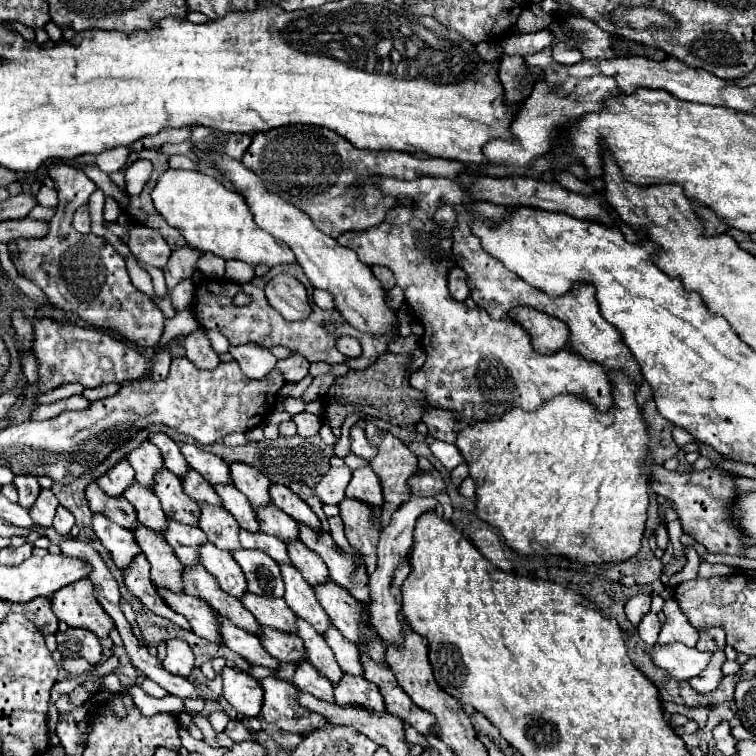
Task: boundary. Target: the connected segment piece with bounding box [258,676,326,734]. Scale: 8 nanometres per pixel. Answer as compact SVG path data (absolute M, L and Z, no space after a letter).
M262 678L258 680L262 690L264 690L264 704L262 704L262 718L266 722L272 722L276 726L280 726L282 730L290 730L290 732L302 732L302 734L310 734L312 730L324 728L326 720L322 718L320 724L320 714L304 710L294 694L296 688L290 682L278 680L278 678Z

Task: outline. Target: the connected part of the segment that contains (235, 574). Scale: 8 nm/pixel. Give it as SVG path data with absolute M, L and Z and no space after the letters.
M206 542L200 546L200 562L218 580L218 584L224 592L228 592L236 598L240 598L246 592L244 574L230 552L224 552L224 550L212 546L212 542Z

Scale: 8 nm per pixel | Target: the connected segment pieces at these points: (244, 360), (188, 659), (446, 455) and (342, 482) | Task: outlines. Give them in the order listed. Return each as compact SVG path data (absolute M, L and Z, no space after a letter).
M244 344L244 346L230 346L230 354L240 364L242 372L248 378L264 378L276 368L276 356L262 346Z
M168 640L166 642L166 658L162 666L176 676L190 676L194 668L194 654L184 640Z
M432 440L430 450L432 450L432 454L434 454L434 456L436 456L436 458L438 458L438 460L448 468L448 470L452 470L452 468L456 468L458 464L464 462L460 450L456 450L454 444L440 442L440 440Z
M348 466L342 468L330 468L328 474L320 478L316 484L316 496L322 500L322 504L338 504L344 498L344 488L350 482L352 470Z

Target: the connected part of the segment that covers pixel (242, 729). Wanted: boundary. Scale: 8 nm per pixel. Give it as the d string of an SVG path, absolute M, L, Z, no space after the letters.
M230 720L228 726L226 726L226 734L234 740L234 742L240 742L240 740L252 740L252 734L248 732L248 728L238 722L238 720Z

